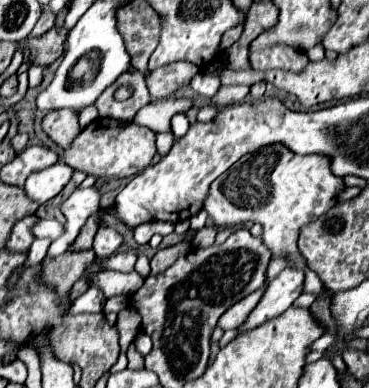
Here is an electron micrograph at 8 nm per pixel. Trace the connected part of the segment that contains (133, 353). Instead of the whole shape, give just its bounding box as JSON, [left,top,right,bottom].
[126,341,144,370]

